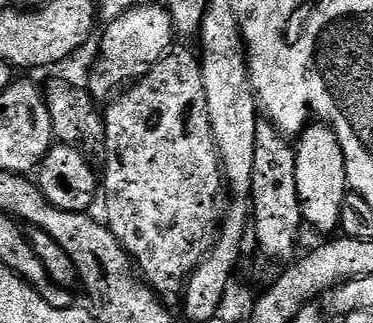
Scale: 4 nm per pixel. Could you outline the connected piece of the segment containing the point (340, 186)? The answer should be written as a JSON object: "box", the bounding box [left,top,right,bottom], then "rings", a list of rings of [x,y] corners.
{"box":[296,123,349,235],"rings":[[[323,123],[309,124],[303,133],[299,134],[296,151],[296,182],[298,183],[298,199],[300,212],[305,222],[313,225],[320,233],[332,235],[340,229],[340,212],[343,209],[344,198],[349,195],[346,163],[342,155],[342,147],[332,129]]]}

